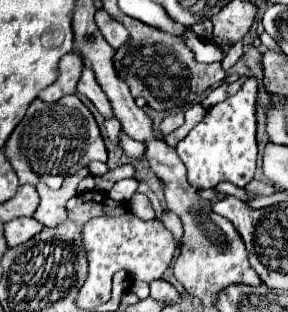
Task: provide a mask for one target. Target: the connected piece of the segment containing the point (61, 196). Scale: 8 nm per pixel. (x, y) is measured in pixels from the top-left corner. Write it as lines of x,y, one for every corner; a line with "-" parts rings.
82,168
78,174
72,174
64,180
60,190
52,190
44,184
36,184
38,194
40,194
40,206
34,212
34,218
40,220
44,226
54,228
62,222
66,222
68,218
68,210
66,210
66,202
78,194
78,184
82,178
86,178
90,172
88,168

